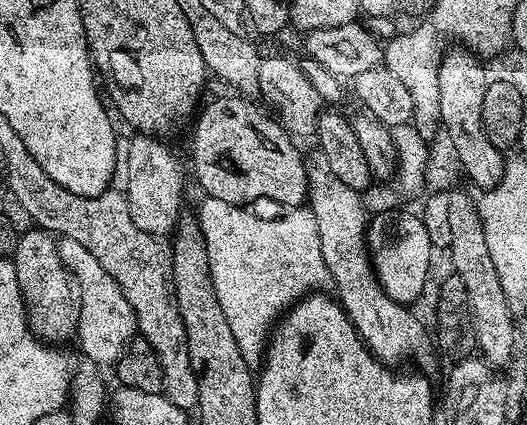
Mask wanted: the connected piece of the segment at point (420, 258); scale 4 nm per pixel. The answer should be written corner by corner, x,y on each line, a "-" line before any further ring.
399,210
375,215
369,221
366,229
366,242
372,253
374,271
378,274
378,281
382,288
394,300
411,302
426,288
426,279
430,276
430,252
432,245
428,238
428,230
424,230
424,222
417,211

